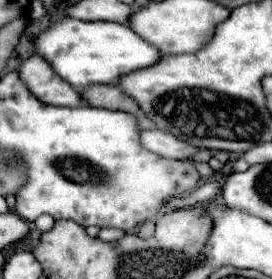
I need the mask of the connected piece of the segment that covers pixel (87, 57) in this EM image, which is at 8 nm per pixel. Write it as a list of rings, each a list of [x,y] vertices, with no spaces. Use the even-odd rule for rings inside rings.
[[[69,16],[57,20],[49,30],[39,34],[35,40],[35,48],[41,58],[49,60],[53,70],[63,80],[79,90],[91,84],[119,84],[121,76],[141,68],[149,68],[163,58],[153,44],[143,40],[125,24],[83,22]]]

